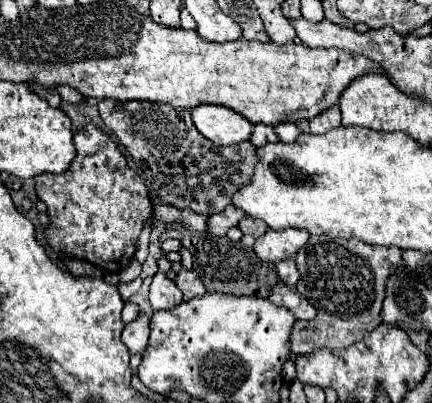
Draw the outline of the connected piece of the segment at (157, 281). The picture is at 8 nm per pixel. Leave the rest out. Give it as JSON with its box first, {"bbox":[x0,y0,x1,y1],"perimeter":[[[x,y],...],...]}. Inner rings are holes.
{"bbox":[150,272,182,310],"perimeter":[[[156,272],[150,286],[150,304],[154,310],[170,310],[182,302],[180,288],[166,278],[166,274]]]}

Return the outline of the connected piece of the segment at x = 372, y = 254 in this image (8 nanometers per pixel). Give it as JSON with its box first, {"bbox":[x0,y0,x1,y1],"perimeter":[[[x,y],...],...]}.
{"bbox":[290,236,402,354],"perimeter":[[[310,236],[310,240],[300,248],[296,264],[300,270],[300,280],[296,290],[318,308],[318,316],[312,322],[296,322],[290,338],[290,348],[294,354],[310,354],[316,348],[344,350],[362,338],[366,338],[380,322],[382,300],[386,296],[386,282],[402,262],[402,252],[396,246],[372,246],[356,238],[328,238],[328,236]]]}

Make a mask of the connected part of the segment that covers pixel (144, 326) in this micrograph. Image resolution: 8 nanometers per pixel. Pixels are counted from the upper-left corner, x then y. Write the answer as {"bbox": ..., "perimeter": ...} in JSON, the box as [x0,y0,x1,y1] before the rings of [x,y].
{"bbox":[122,312,150,354],"perimeter":[[[140,312],[136,320],[126,324],[126,328],[122,330],[122,342],[128,346],[132,354],[144,354],[144,348],[148,344],[148,334],[150,334],[148,324],[150,324],[150,318]]]}

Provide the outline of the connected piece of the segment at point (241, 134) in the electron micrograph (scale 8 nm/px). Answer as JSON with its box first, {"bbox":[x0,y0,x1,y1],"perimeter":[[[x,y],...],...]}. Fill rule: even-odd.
{"bbox":[190,104,252,146],"perimeter":[[[208,104],[208,106],[192,108],[190,114],[198,132],[216,146],[238,144],[250,138],[252,124],[230,108]]]}

